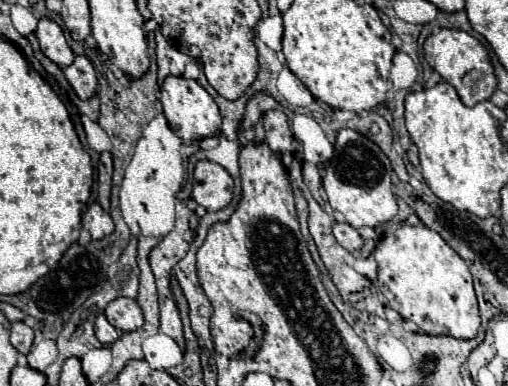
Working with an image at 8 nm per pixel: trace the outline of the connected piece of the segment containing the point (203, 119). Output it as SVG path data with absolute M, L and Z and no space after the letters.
M169 76L161 86L161 104L171 130L185 142L199 142L207 136L213 136L221 128L221 114L217 110L217 104L195 80L187 80L183 76Z

